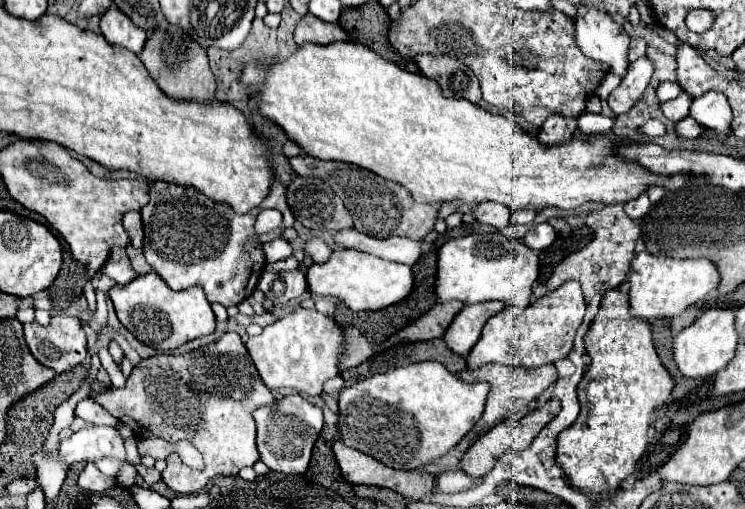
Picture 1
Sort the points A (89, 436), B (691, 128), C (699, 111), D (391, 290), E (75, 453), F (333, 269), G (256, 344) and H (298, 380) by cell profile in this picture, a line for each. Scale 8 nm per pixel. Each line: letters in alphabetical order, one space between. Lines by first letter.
A E
B
C
D F
G H

